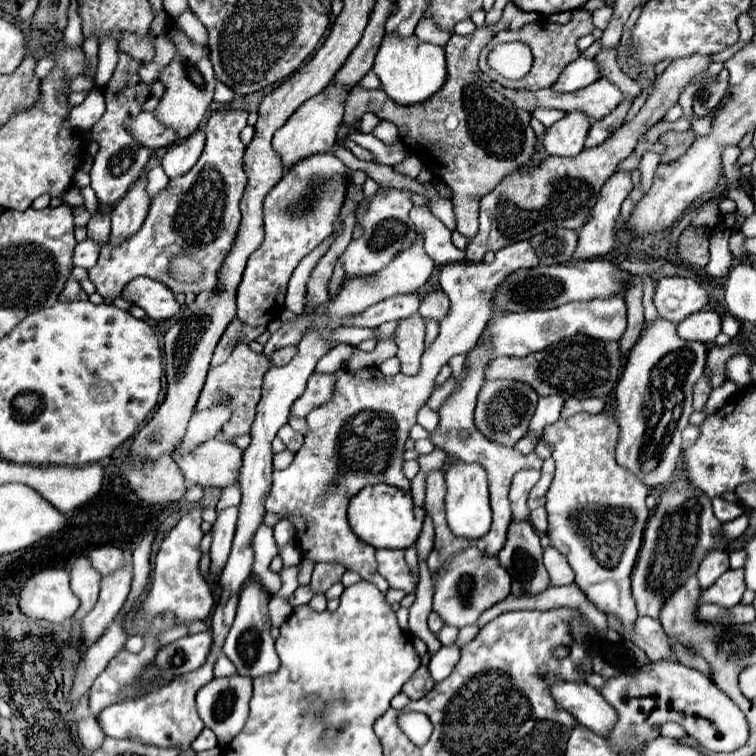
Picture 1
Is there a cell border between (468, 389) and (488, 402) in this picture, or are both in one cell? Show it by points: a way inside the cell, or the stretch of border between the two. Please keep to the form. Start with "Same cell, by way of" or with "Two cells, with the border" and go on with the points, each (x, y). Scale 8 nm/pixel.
Two cells, with the border (486, 381), (478, 395), (474, 423), (477, 425), (478, 431), (481, 431), (482, 435), (486, 436), (486, 439), (494, 440), (494, 442)

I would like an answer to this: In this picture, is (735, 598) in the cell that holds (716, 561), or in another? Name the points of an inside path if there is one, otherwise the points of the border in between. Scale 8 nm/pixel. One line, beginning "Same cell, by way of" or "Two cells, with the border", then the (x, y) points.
Two cells, with the border (702, 590), (709, 589), (725, 572), (727, 572), (727, 570), (730, 569)

